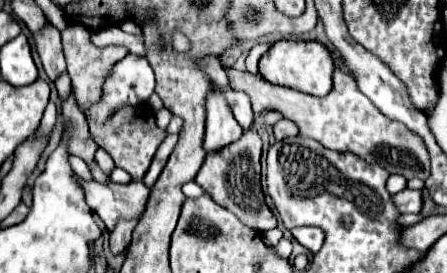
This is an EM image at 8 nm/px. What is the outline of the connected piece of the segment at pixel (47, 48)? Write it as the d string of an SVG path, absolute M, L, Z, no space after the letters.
M48 23L48 29L42 31L42 35L34 35L34 39L36 39L36 49L38 49L46 75L50 77L50 81L56 81L62 73L66 73L60 31Z

